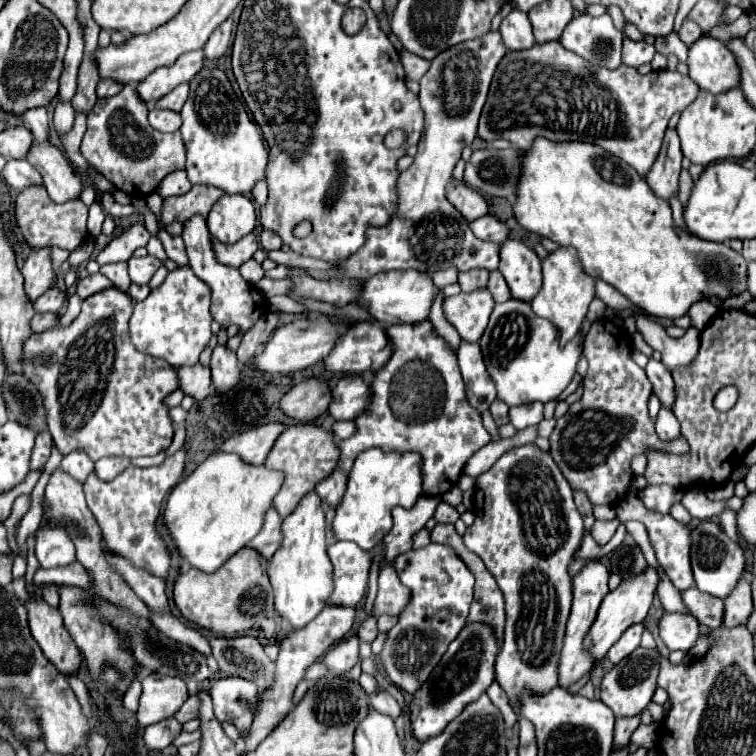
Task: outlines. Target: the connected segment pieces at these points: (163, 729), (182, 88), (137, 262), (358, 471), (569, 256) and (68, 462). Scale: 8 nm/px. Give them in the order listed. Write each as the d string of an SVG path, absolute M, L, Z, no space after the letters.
M164 718L156 722L154 726L148 726L144 732L146 748L150 750L162 750L168 744L172 744L182 732L182 724L176 718Z
M188 84L176 86L170 94L166 94L164 98L160 98L160 100L156 102L156 108L168 108L168 110L180 112L182 106L184 106L184 102L186 102L186 98L188 98L188 88L190 88Z
M144 256L144 258L130 258L128 268L130 268L130 280L134 284L148 284L154 272L162 266L162 262L156 256Z
M376 448L362 452L356 458L356 464L350 472L348 488L336 506L336 516L332 520L332 540L352 540L362 550L372 550L380 542L380 538L384 538L384 534L392 528L392 516L390 516L392 508L394 506L412 508L418 496L420 496L420 456L412 456L412 452L406 452L406 454L388 452L386 454L386 452L378 452Z
M560 246L542 260L542 274L544 274L544 284L530 304L538 316L552 320L552 324L560 328L560 336L562 336L560 340L568 342L580 330L588 306L594 300L594 280L588 274L584 274L584 270L576 260L576 250L568 246Z
M74 450L68 456L64 456L60 468L64 468L64 472L68 472L70 476L76 476L76 480L84 482L84 476L88 476L88 472L94 470L94 462L86 456L86 452Z

